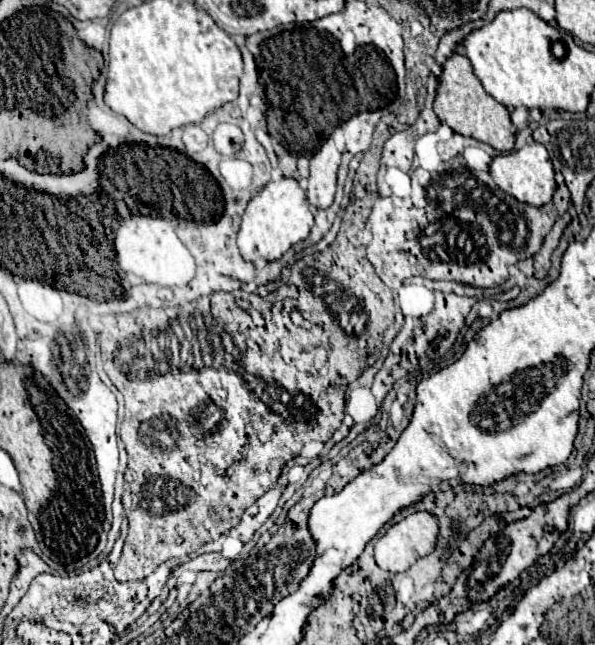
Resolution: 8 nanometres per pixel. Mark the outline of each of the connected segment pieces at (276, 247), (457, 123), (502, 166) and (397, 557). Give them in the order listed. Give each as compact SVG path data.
M282 178L280 182L270 182L248 202L238 232L240 254L246 262L258 262L258 260L276 262L294 244L308 238L312 224L314 224L314 216L308 208L308 200L302 186L290 178Z
M454 54L444 64L444 72L436 90L434 112L444 124L462 136L472 136L500 152L510 152L514 148L514 126L512 120L508 120L508 110L484 92L480 80L472 72L470 60L462 54Z
M528 142L522 150L496 156L490 164L490 176L498 184L500 190L514 196L520 202L526 202L530 206L544 206L552 200L556 182L554 182L554 168L548 156L548 150L538 142Z
M414 512L414 514L406 516L404 520L400 520L398 524L390 526L388 532L376 542L376 548L374 548L376 564L382 570L392 572L392 574L404 572L418 558L432 554L434 546L436 546L436 540L438 540L438 522L436 522L436 518L432 514L428 514L428 512Z

